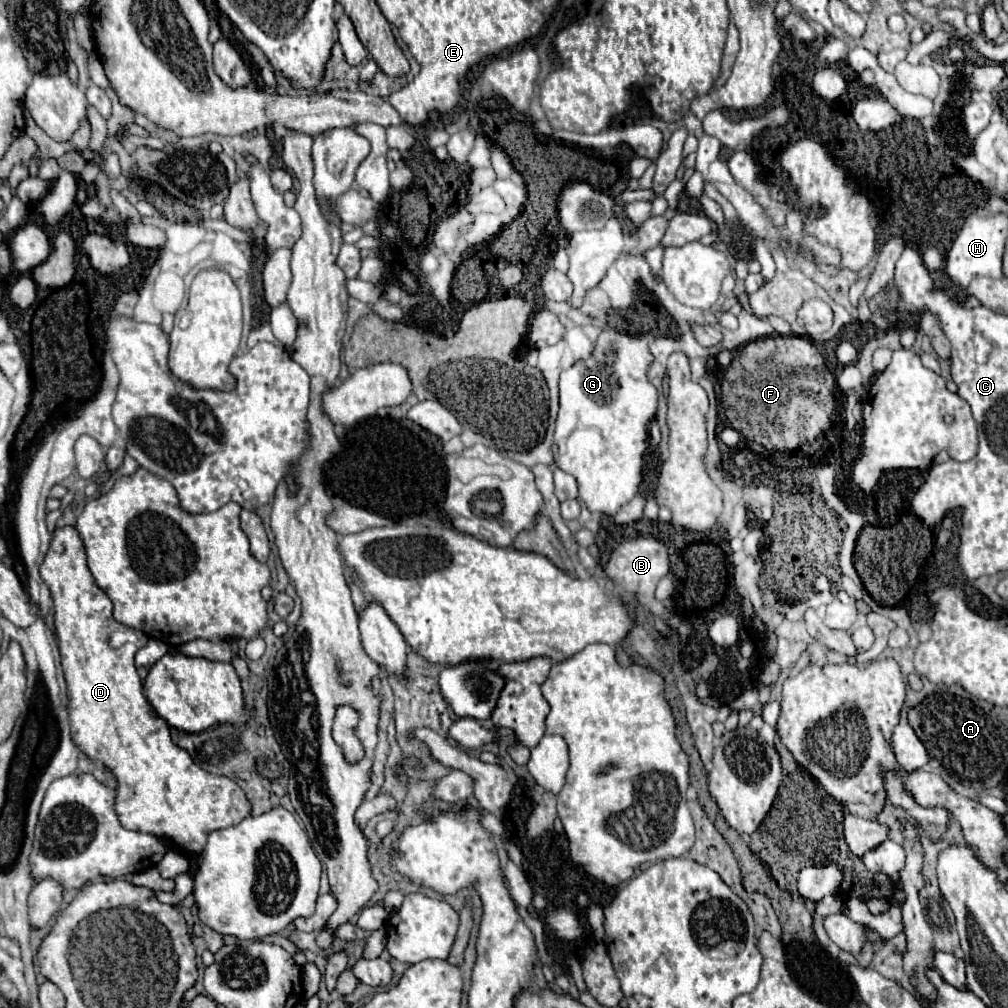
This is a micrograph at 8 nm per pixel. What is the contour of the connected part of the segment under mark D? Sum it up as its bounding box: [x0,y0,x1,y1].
[40,525,250,853]

